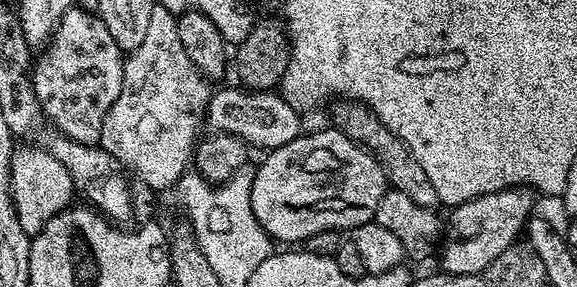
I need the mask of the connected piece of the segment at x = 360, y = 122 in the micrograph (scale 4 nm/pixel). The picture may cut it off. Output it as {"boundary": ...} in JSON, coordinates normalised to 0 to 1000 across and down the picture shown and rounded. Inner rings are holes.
{"boundary":[[[584,345],[575,355],[575,366],[575,446],[584,449],[589,463],[598,463],[608,488],[620,491],[631,519],[638,519],[646,537],[646,551],[664,582],[674,659],[707,679],[716,704],[726,707],[726,721],[740,721],[749,732],[759,725],[761,704],[754,679],[754,648],[742,620],[740,596],[733,596],[726,554],[719,554],[719,540],[712,540],[705,498],[698,498],[698,484],[692,484],[692,470],[685,470],[685,456],[671,446],[650,397],[641,394],[634,366],[627,366],[622,352]]]}

